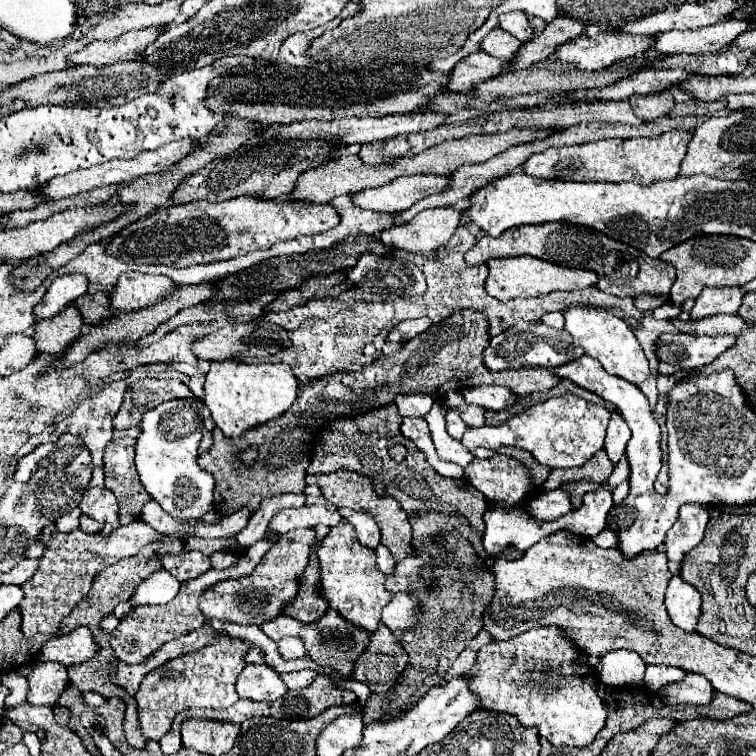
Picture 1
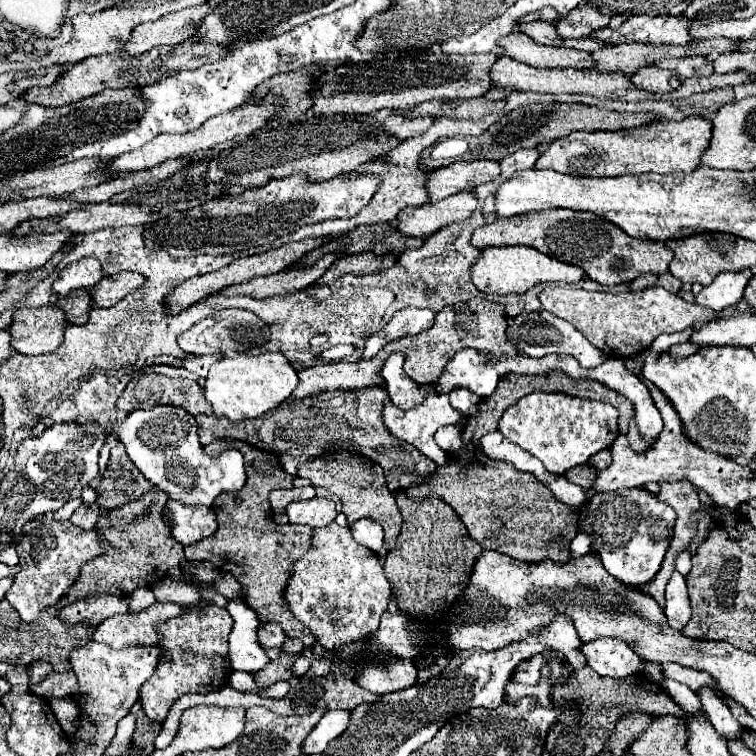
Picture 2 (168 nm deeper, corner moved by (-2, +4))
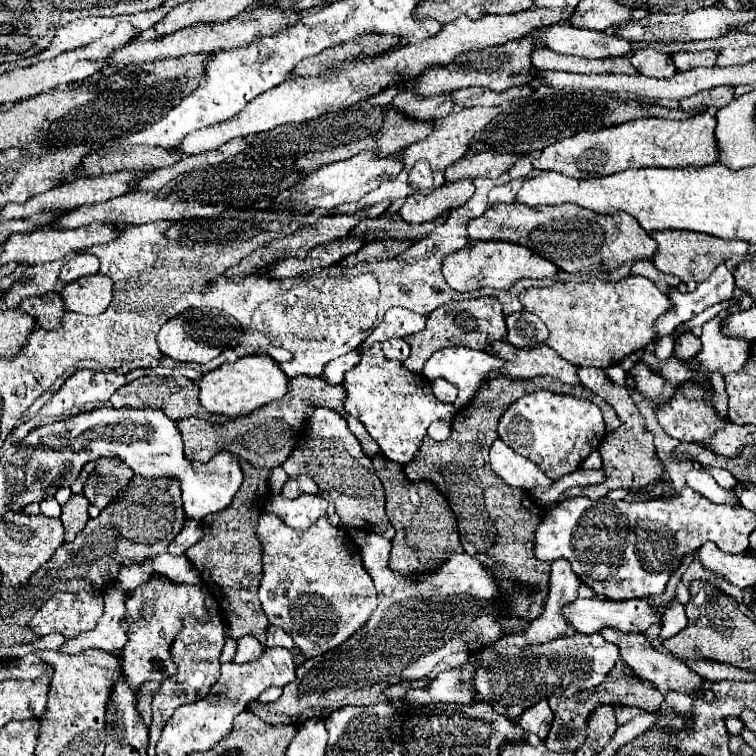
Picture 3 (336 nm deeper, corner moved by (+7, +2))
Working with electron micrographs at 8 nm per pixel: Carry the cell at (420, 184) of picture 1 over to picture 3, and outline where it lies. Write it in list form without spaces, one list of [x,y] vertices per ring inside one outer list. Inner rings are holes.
[[[493,151],[471,153],[469,157],[463,157],[461,161],[453,163],[453,165],[445,171],[445,177],[447,177],[447,181],[477,179],[477,177],[497,179],[497,177],[503,175],[519,157],[521,157],[521,155],[513,155],[513,153],[493,153]]]

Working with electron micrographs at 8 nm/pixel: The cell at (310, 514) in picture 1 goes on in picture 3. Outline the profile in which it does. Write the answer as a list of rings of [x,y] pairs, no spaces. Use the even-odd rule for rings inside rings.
[[[277,495],[267,501],[267,511],[273,511],[275,515],[279,515],[281,521],[293,529],[309,529],[321,515],[327,513],[327,501],[321,495],[301,495],[297,499],[285,499]]]

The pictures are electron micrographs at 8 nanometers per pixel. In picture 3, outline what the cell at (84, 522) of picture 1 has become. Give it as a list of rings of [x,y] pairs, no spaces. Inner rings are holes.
[[[71,495],[71,499],[61,505],[61,523],[65,525],[65,541],[73,541],[79,531],[89,521],[89,501],[83,495]]]

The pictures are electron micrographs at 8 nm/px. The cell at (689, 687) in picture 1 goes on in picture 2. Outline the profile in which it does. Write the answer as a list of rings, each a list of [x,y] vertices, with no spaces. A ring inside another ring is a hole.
[[[704,687],[696,695],[702,699],[702,707],[706,709],[706,715],[710,719],[710,723],[714,725],[714,729],[720,735],[724,735],[726,739],[736,739],[742,733],[742,725],[732,717],[728,705],[720,701],[720,697],[716,695],[714,689]],[[730,735],[734,735],[734,737],[730,737]]]

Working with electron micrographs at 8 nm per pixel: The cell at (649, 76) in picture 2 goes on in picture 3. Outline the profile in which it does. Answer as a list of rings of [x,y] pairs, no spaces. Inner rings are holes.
[[[643,47],[641,51],[635,51],[631,55],[631,63],[641,75],[667,79],[667,77],[673,77],[677,73],[677,69],[675,69],[673,61],[669,61],[669,57],[671,55],[665,55],[661,51],[651,49],[651,47]]]

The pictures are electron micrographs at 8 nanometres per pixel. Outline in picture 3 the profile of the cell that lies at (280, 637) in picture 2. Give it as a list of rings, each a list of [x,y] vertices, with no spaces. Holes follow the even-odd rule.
[[[251,635],[241,637],[241,639],[237,639],[237,653],[235,653],[235,657],[233,657],[233,663],[253,661],[253,659],[257,659],[261,653],[263,653],[263,645],[261,645],[255,637],[251,637]]]

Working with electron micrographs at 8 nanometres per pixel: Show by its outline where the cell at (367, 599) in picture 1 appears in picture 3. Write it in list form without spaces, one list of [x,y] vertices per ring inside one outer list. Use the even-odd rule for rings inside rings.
[[[261,513],[257,537],[263,545],[259,599],[271,625],[289,633],[305,657],[323,655],[365,625],[377,607],[375,585],[361,565],[359,547],[341,529],[319,517],[309,529],[291,529],[277,515]]]

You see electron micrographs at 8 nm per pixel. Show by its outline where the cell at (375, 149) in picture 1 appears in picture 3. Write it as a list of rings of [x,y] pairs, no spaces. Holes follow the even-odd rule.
[[[401,89],[393,101],[393,107],[413,119],[427,121],[447,117],[453,111],[453,97],[449,93],[439,93],[437,97],[421,97],[411,89]]]

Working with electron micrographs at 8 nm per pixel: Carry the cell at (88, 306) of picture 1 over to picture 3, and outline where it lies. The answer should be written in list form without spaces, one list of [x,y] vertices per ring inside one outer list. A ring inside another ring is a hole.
[[[57,291],[45,293],[41,297],[29,297],[17,305],[23,313],[31,315],[35,323],[43,329],[57,329],[61,325],[61,317],[65,313],[61,297],[57,297]]]

